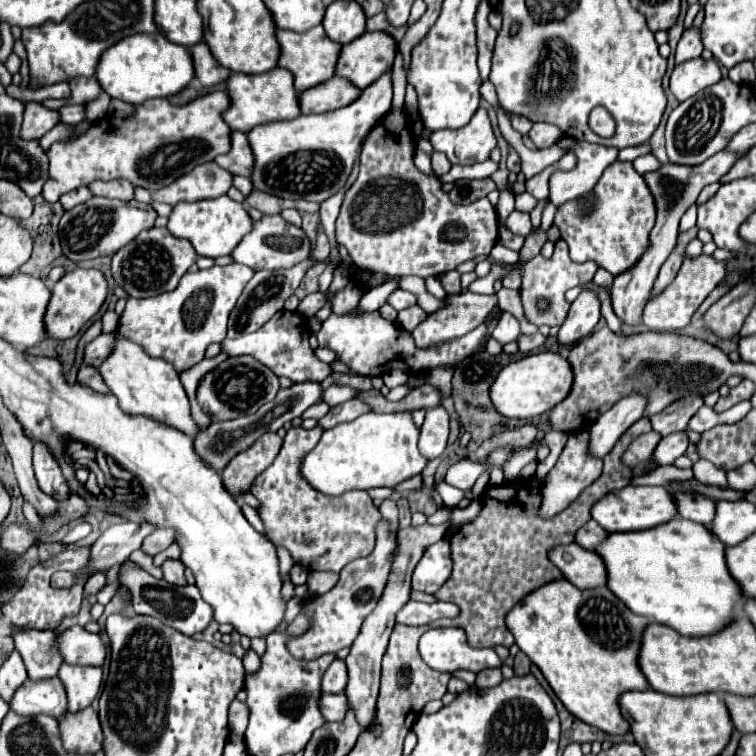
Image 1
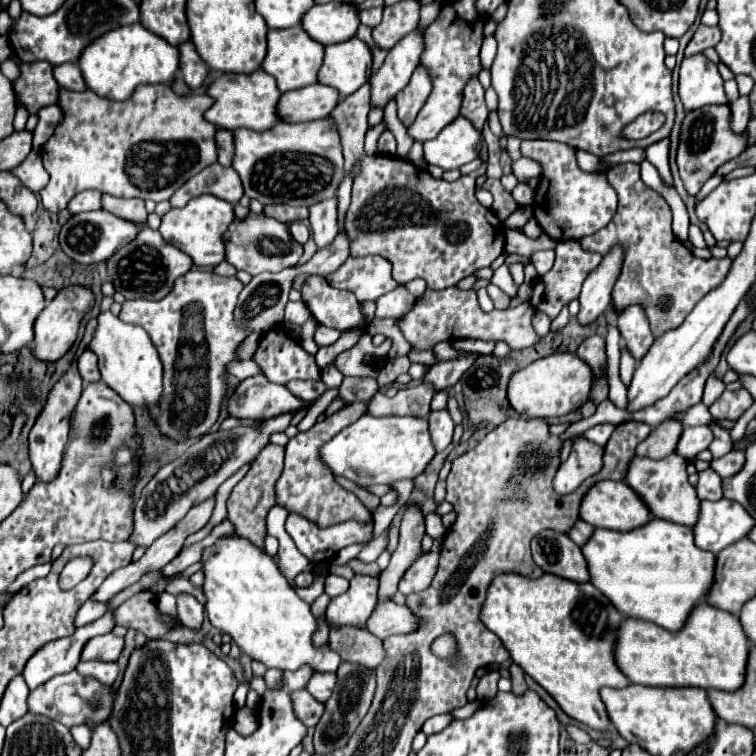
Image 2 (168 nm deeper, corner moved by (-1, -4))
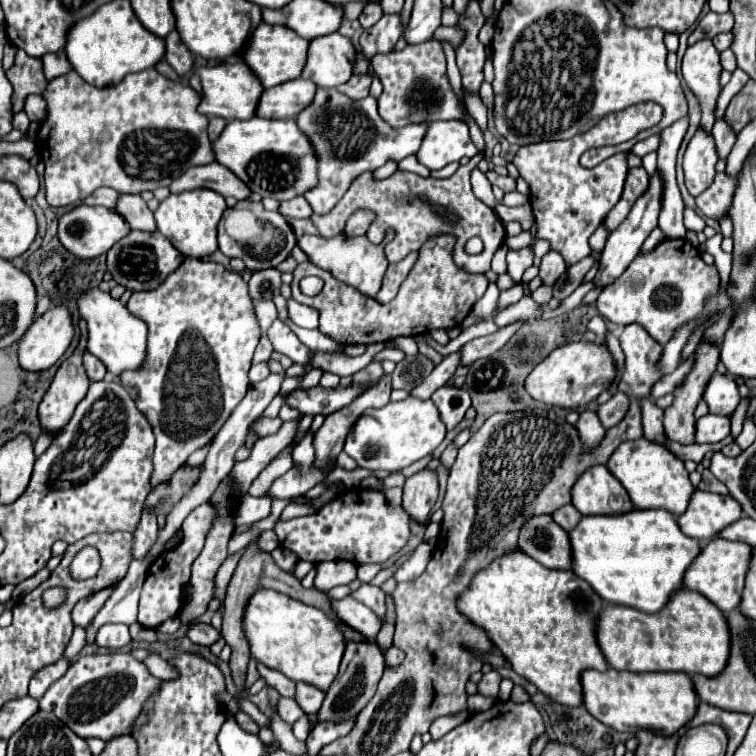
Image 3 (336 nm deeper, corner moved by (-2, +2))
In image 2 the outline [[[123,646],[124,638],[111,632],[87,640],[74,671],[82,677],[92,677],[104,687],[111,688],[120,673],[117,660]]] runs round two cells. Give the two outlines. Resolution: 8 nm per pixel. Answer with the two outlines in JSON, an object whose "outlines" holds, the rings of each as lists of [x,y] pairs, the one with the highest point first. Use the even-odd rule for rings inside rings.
{"outlines":[[[[111,632],[87,640],[81,650],[80,661],[117,662],[124,649],[124,638]]],[[[80,661],[75,667],[75,672],[82,677],[92,677],[104,687],[112,687],[120,673],[117,662]]]]}

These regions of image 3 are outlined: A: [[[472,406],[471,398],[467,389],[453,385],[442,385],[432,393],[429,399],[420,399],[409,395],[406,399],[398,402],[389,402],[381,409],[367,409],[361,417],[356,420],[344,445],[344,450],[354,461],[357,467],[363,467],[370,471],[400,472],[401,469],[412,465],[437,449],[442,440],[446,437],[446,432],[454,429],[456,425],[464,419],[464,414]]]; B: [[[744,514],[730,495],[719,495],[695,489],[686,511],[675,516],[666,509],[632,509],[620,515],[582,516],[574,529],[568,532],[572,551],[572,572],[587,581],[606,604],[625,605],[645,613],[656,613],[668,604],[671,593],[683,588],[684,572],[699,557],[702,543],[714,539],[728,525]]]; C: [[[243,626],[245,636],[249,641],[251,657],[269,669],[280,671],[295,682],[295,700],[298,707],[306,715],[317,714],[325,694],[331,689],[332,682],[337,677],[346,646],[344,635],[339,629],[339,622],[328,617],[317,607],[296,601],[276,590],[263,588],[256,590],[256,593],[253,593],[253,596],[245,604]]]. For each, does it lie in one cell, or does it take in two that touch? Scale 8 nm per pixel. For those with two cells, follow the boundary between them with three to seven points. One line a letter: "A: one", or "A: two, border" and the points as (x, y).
A: two, border (431, 398), (430, 400), (437, 409), (439, 417), (447, 430)
B: two, border (675, 516), (679, 528), (701, 543)
C: two, border (295, 683), (298, 681), (306, 682), (318, 688), (324, 694)

